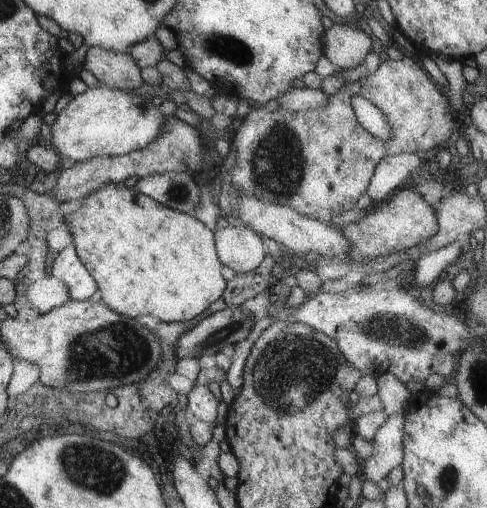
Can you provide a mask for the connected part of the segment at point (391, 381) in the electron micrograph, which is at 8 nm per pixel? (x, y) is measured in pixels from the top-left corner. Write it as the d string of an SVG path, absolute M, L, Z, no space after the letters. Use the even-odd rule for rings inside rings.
M385 372L375 376L378 394L381 396L383 410L388 416L397 412L405 412L410 404L411 392L394 374Z

